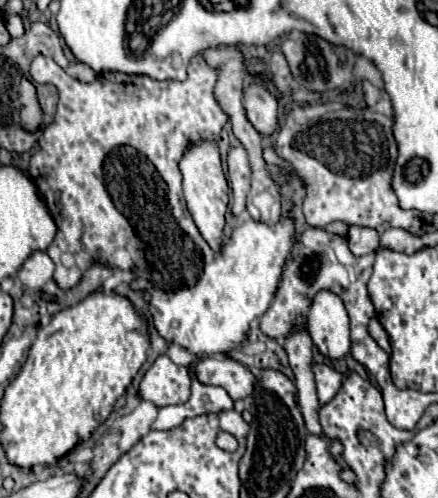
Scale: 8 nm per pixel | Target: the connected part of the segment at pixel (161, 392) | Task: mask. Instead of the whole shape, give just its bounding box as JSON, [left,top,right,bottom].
[140,354,192,408]

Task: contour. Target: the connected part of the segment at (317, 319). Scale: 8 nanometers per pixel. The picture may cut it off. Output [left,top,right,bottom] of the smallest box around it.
[308,294,350,358]

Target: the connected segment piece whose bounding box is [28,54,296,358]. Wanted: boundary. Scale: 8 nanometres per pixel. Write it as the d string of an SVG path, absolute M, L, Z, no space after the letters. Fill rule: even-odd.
M38 54L30 64L30 76L34 82L52 82L58 88L60 98L56 116L42 130L38 140L40 150L30 158L28 168L30 178L38 186L58 226L58 234L46 250L55 264L56 284L64 290L76 286L82 272L96 260L108 260L114 268L118 264L120 270L138 268L138 278L132 282L132 288L140 288L150 294L150 312L160 336L184 346L200 358L238 348L250 328L250 322L268 310L276 294L282 266L292 254L296 226L292 216L282 216L276 224L264 224L248 218L236 226L232 240L228 240L218 252L208 248L208 242L194 226L182 196L178 160L188 142L204 138L216 140L228 122L228 116L220 110L212 94L218 80L216 70L204 62L202 54L196 54L190 60L188 78L184 82L160 82L148 76L130 76L120 72L102 72L92 82L80 82L68 76L52 58ZM64 252L74 256L72 268L62 266L60 256Z

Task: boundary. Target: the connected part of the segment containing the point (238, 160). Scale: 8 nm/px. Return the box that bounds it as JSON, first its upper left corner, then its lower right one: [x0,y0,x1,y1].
[228,146,252,218]

